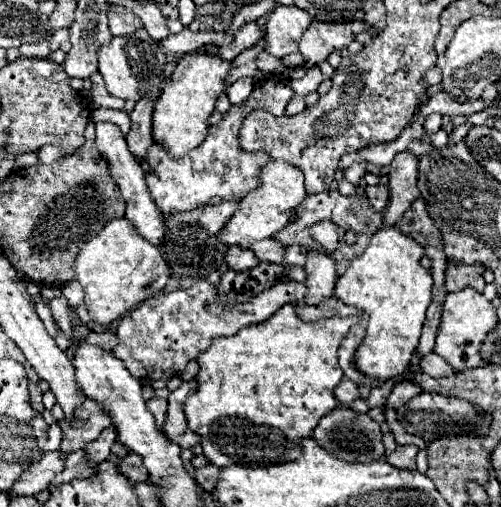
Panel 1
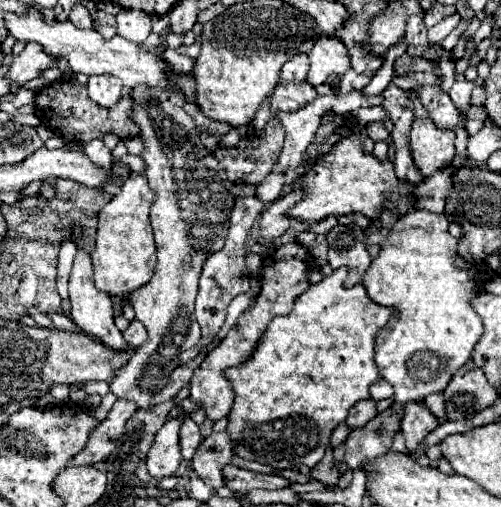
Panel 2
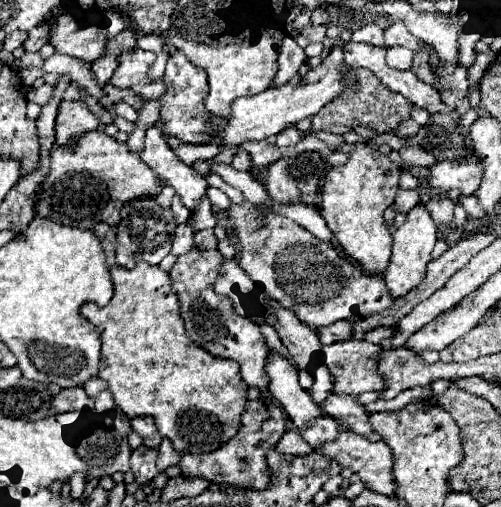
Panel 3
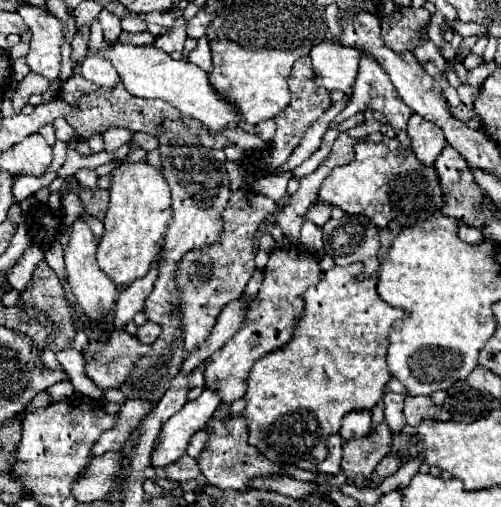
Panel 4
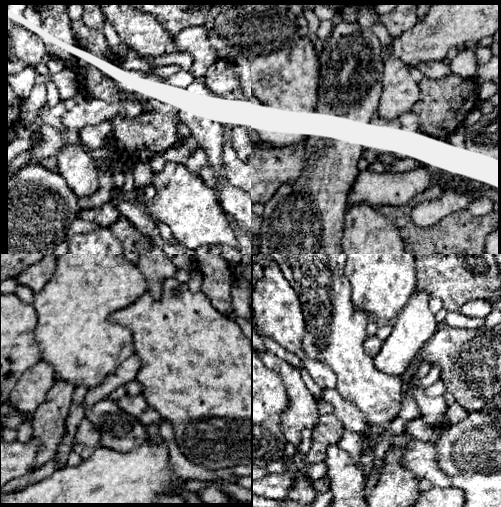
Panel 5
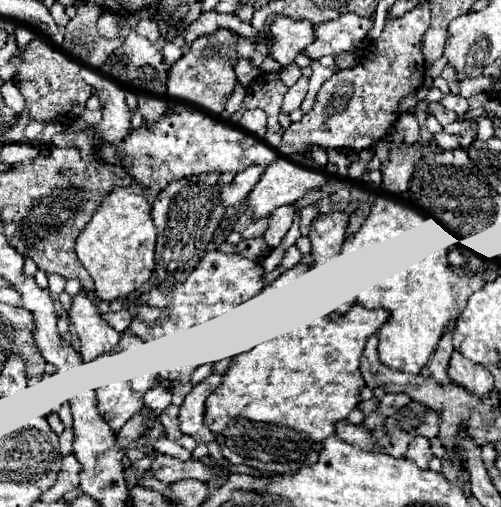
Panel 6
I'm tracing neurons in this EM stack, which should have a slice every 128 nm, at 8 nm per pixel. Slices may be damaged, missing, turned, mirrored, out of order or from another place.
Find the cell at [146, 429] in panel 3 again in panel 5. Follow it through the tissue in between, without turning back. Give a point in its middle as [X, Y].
[134, 405]

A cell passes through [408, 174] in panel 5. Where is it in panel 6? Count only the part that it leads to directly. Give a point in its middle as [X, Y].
[181, 146]

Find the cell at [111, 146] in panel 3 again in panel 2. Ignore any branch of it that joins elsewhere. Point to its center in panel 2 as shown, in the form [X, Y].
[346, 181]

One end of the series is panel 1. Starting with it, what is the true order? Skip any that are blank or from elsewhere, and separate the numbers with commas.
1, 6, 5, 2, 4, 3

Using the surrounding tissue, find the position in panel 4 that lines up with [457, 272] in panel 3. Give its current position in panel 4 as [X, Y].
[43, 272]

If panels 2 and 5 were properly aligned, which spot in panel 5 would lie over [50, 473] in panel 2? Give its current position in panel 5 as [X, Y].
[450, 481]

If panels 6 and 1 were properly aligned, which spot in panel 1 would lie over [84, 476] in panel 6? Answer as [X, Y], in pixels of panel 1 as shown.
[75, 465]

